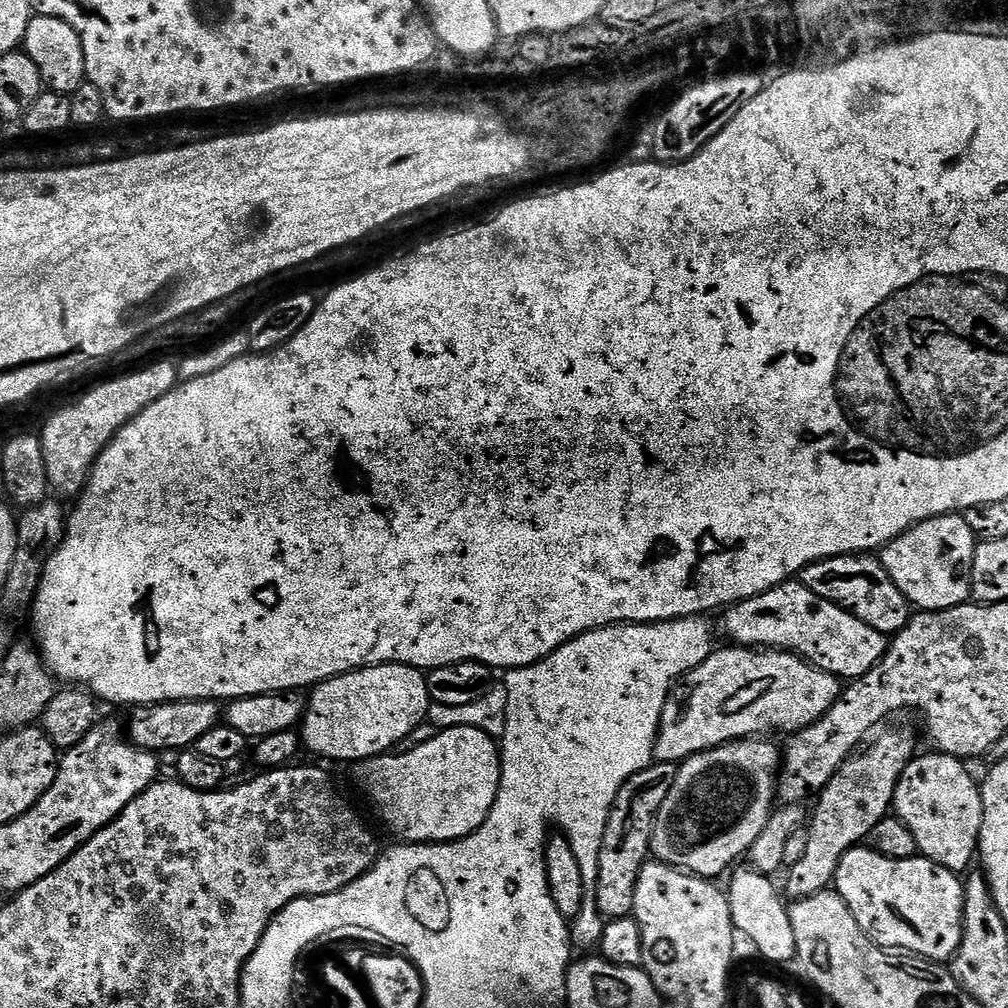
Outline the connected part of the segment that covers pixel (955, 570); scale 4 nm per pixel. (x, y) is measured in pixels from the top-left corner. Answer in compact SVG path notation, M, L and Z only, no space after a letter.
M963 515L935 516L926 522L915 524L898 539L884 545L878 559L883 564L886 574L894 578L894 586L902 590L909 604L925 612L941 612L972 600L972 571L977 543L978 537L972 533Z

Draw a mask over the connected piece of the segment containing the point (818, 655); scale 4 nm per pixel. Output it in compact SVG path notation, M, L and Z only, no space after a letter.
M799 582L780 584L754 598L733 604L723 616L724 632L733 645L792 652L844 682L854 681L874 670L890 647L889 637L874 630L874 626L866 626L862 618L854 618L849 609L818 598L814 590L806 590Z

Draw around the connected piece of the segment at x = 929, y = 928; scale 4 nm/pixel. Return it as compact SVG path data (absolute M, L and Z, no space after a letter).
M857 846L842 854L834 881L834 891L844 899L850 914L854 914L854 922L858 922L861 930L885 950L901 948L904 951L901 953L916 958L951 961L964 937L964 880L925 856L917 854L905 860L895 860L882 855L875 847L868 847Z

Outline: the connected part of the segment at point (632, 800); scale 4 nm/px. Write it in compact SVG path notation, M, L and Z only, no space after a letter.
M654 762L641 772L634 773L618 790L618 798L606 822L602 854L598 854L598 878L594 889L596 908L608 920L632 916L638 874L649 859L656 815L662 802L666 802L666 794L670 794L670 786L674 786L676 769L675 764Z

